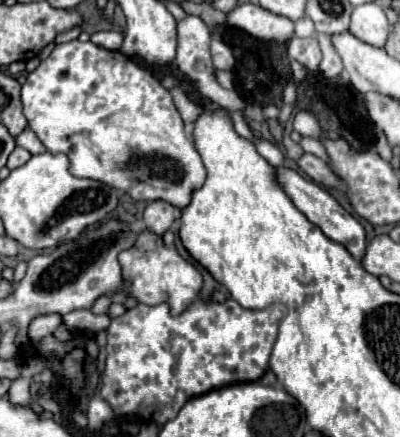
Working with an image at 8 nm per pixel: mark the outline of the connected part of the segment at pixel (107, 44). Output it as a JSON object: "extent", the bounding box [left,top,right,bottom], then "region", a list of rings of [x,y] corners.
{"extent":[92,31,122,51],"region":[[[100,31],[100,33],[94,33],[92,35],[92,41],[104,49],[110,49],[110,51],[118,51],[122,47],[122,33],[116,33],[116,31]]]}

